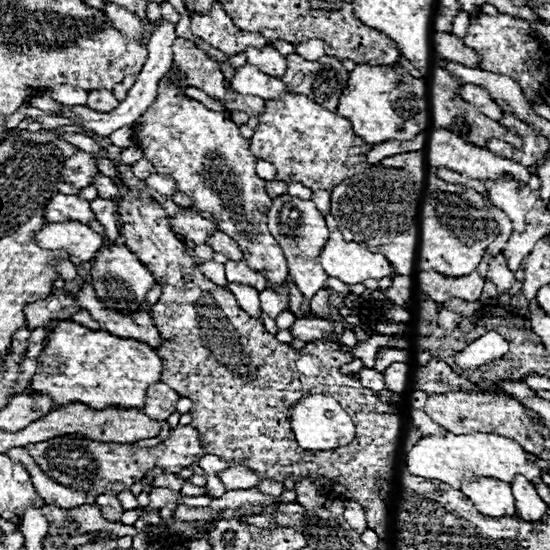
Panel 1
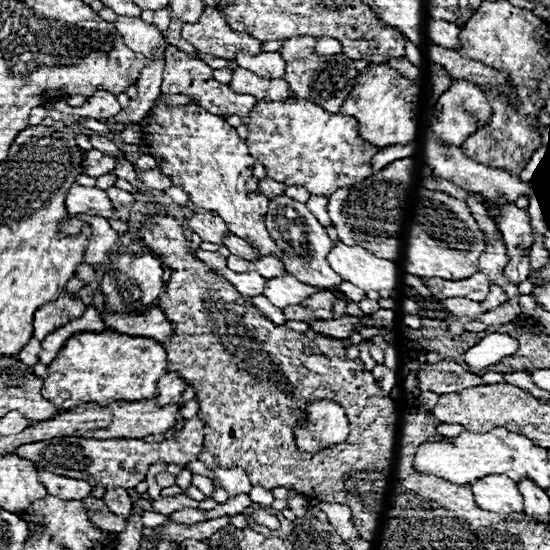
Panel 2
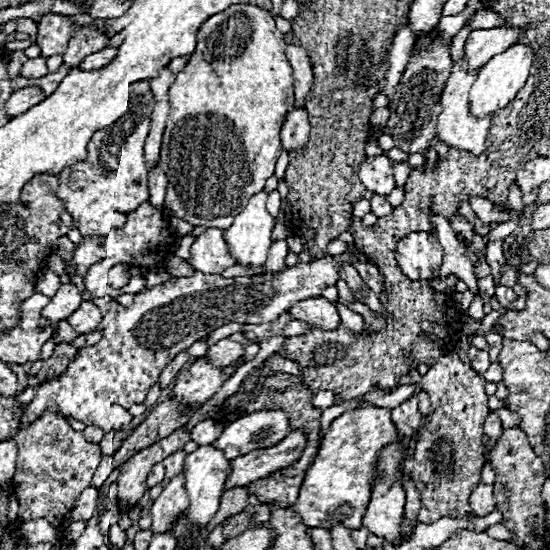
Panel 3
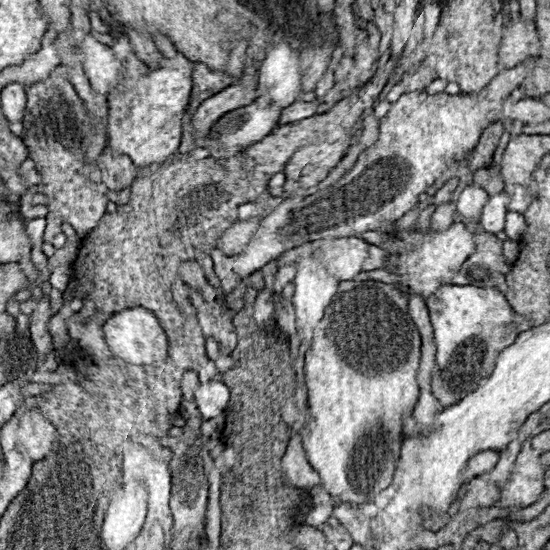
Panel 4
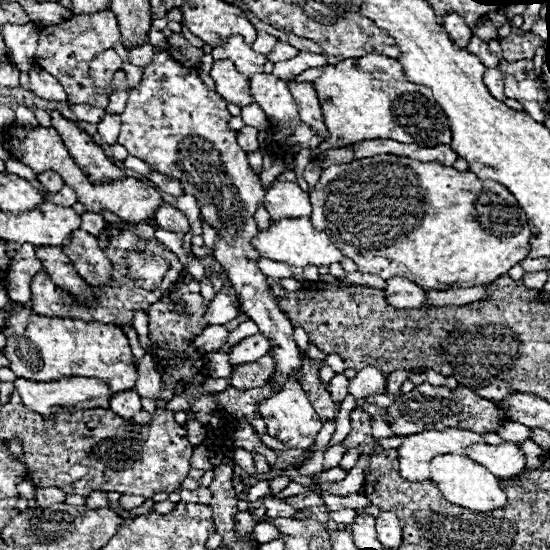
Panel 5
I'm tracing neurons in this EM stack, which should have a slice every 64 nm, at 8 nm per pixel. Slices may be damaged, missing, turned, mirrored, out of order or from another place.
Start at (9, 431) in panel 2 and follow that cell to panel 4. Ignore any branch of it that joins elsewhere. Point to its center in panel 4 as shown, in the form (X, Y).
(102, 67)

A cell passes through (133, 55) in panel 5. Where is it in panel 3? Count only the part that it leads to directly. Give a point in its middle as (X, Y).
(48, 478)

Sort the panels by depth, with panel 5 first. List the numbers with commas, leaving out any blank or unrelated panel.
5, 3, 4, 1, 2

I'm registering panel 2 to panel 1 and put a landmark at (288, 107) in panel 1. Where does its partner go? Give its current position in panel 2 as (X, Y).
(287, 108)

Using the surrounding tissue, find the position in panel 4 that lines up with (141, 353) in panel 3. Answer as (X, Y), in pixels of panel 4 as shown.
(400, 151)

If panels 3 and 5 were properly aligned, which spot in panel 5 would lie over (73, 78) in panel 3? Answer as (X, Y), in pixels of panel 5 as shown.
(478, 66)

